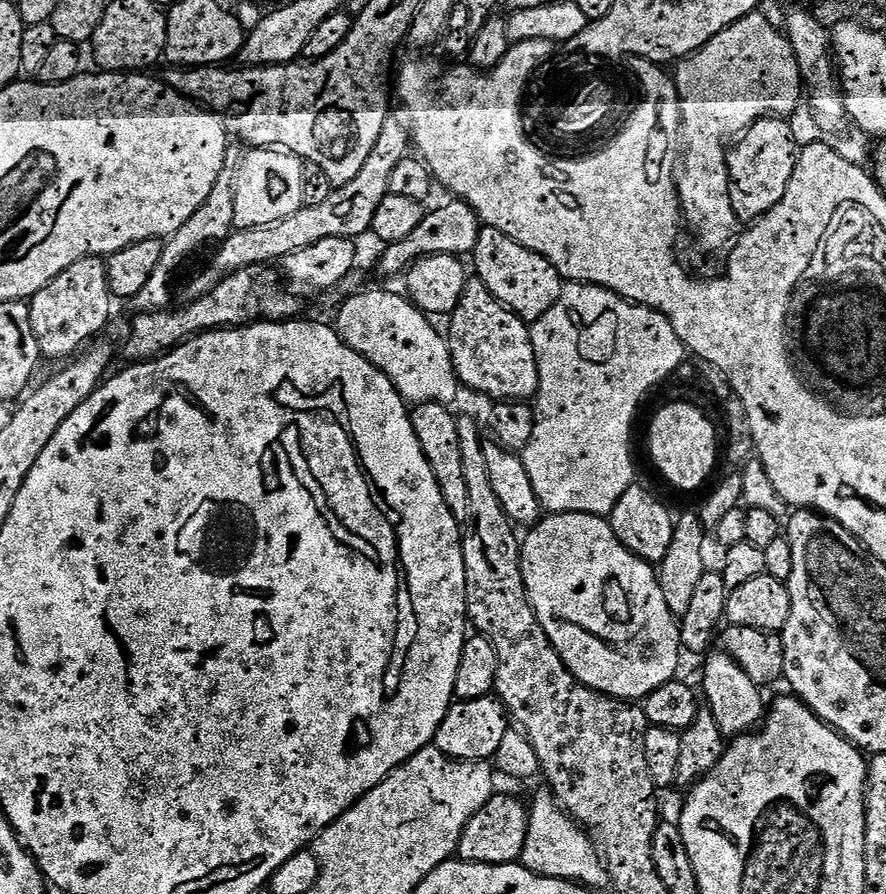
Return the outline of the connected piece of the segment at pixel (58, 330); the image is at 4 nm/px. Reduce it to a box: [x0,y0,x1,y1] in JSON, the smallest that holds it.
[27,256,114,360]

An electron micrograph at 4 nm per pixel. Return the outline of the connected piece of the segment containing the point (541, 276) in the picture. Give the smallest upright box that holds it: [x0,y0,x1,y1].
[474,226,562,322]

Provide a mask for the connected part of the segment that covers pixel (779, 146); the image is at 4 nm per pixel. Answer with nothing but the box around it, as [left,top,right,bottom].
[728,118,796,221]

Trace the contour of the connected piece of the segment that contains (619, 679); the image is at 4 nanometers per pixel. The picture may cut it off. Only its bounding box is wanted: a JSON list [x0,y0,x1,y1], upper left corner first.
[520,512,682,702]

